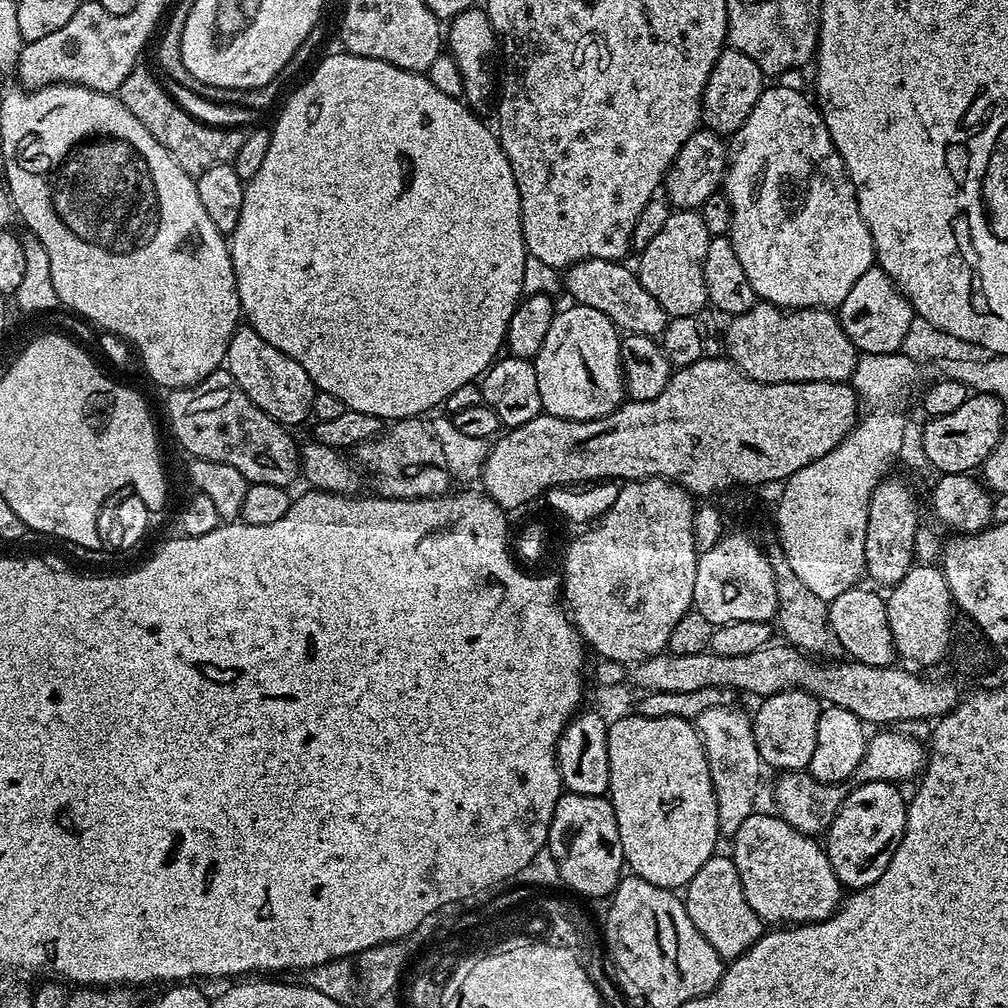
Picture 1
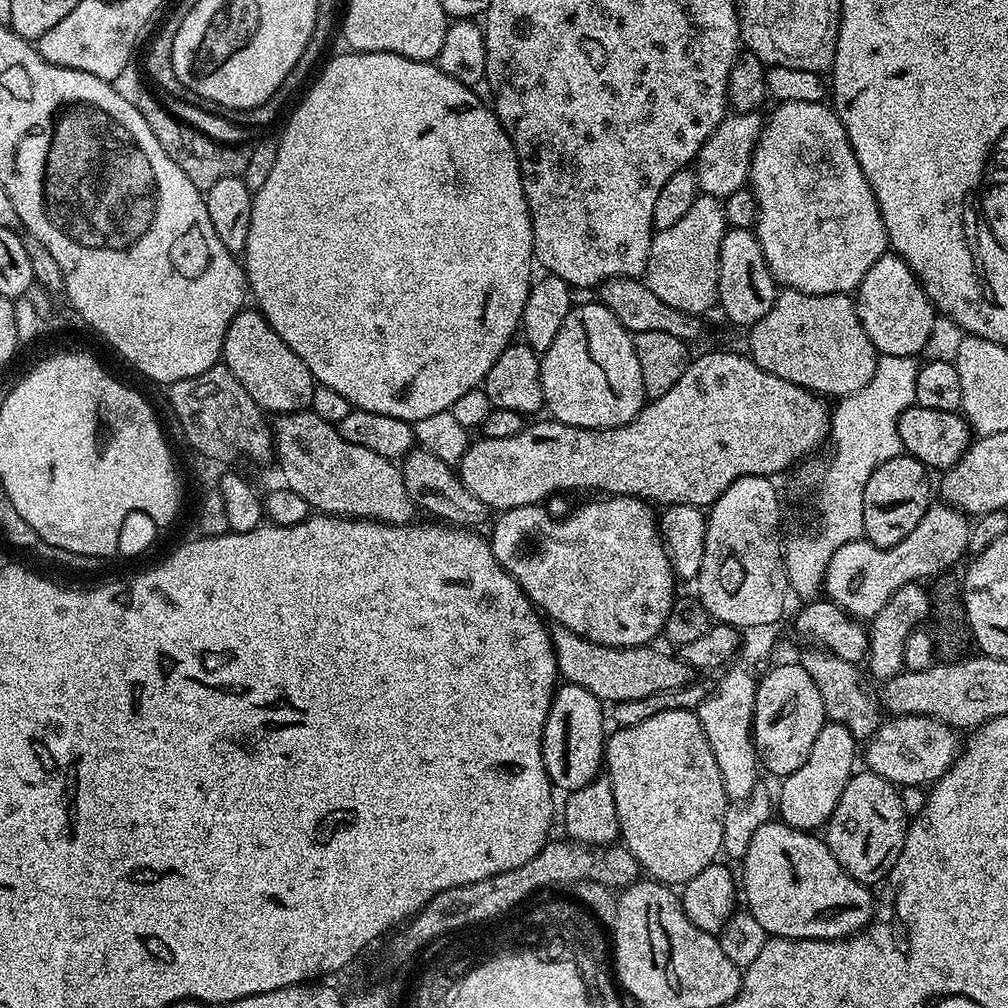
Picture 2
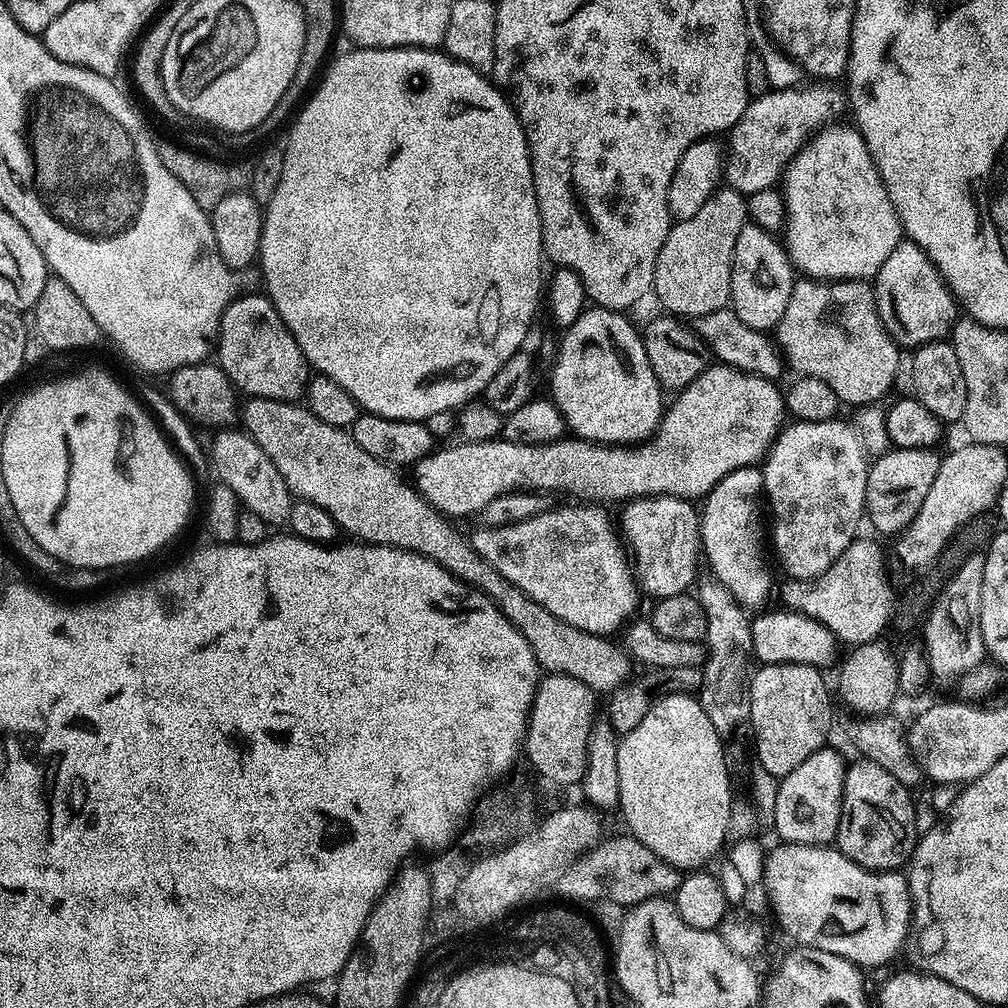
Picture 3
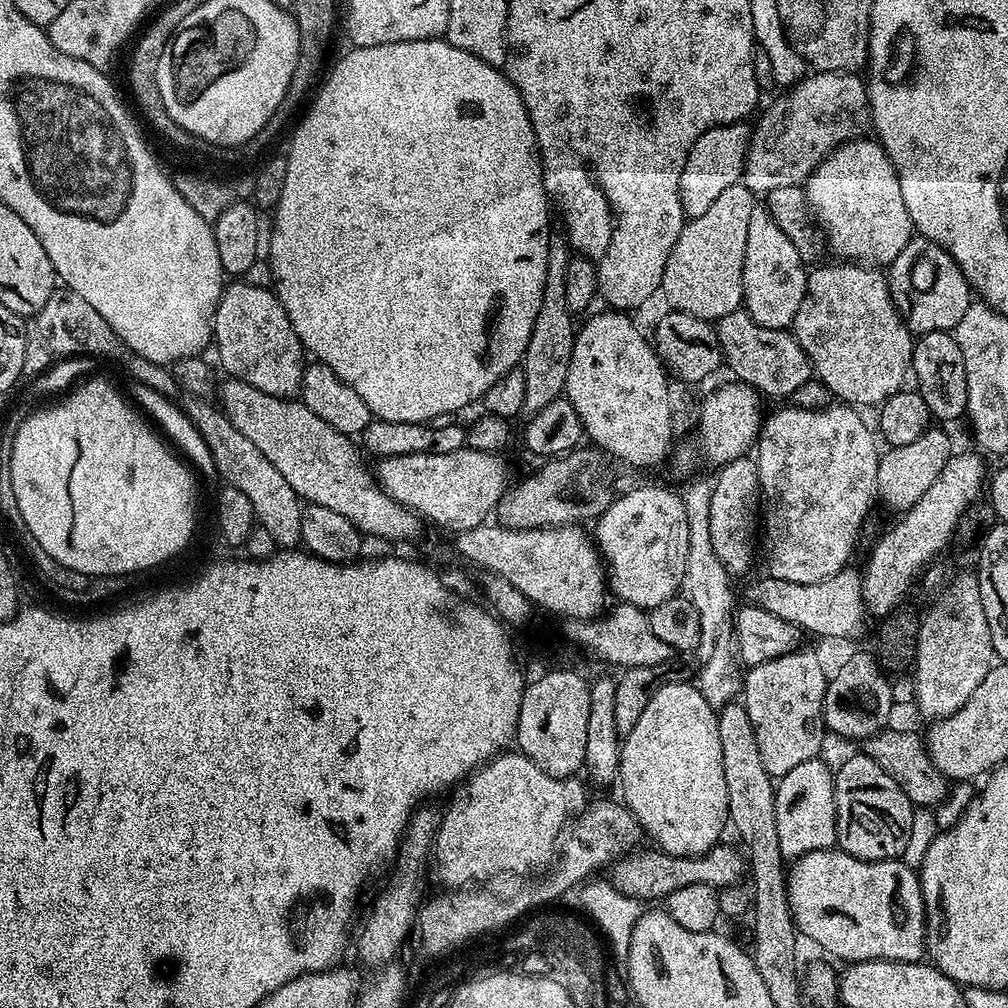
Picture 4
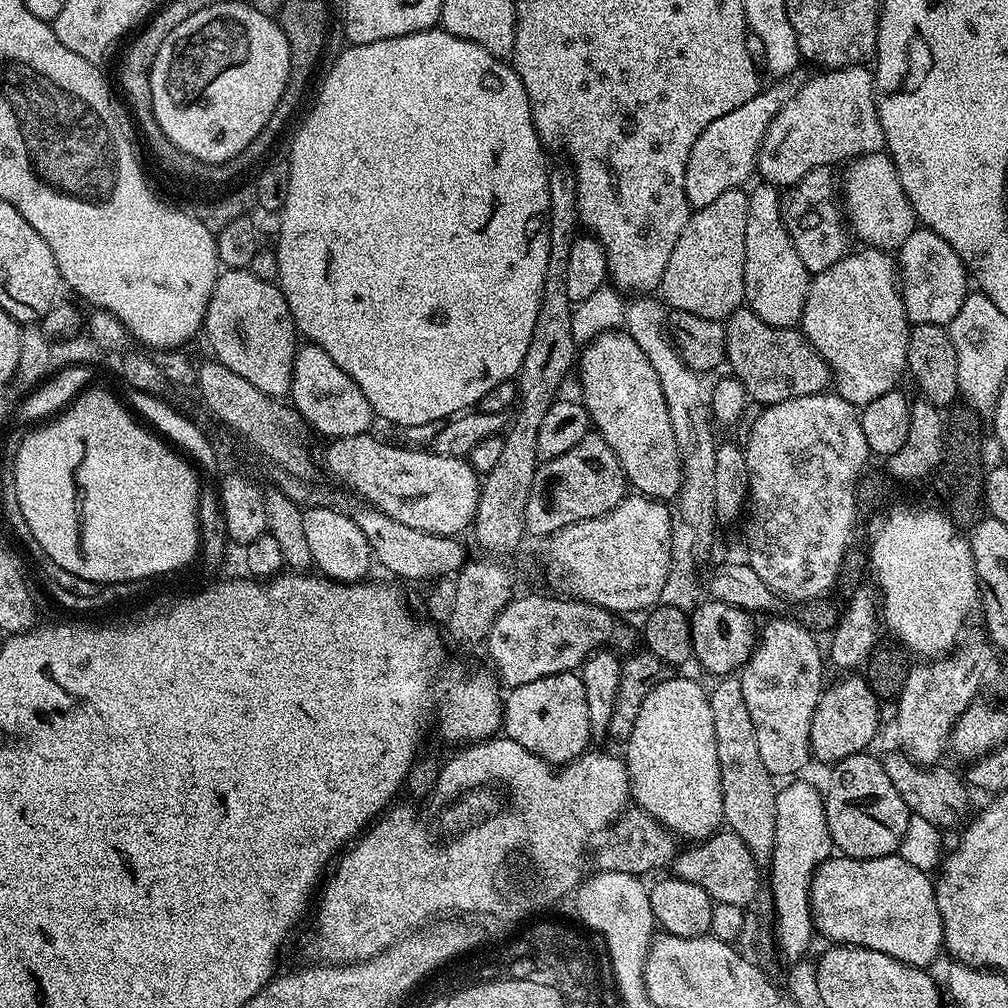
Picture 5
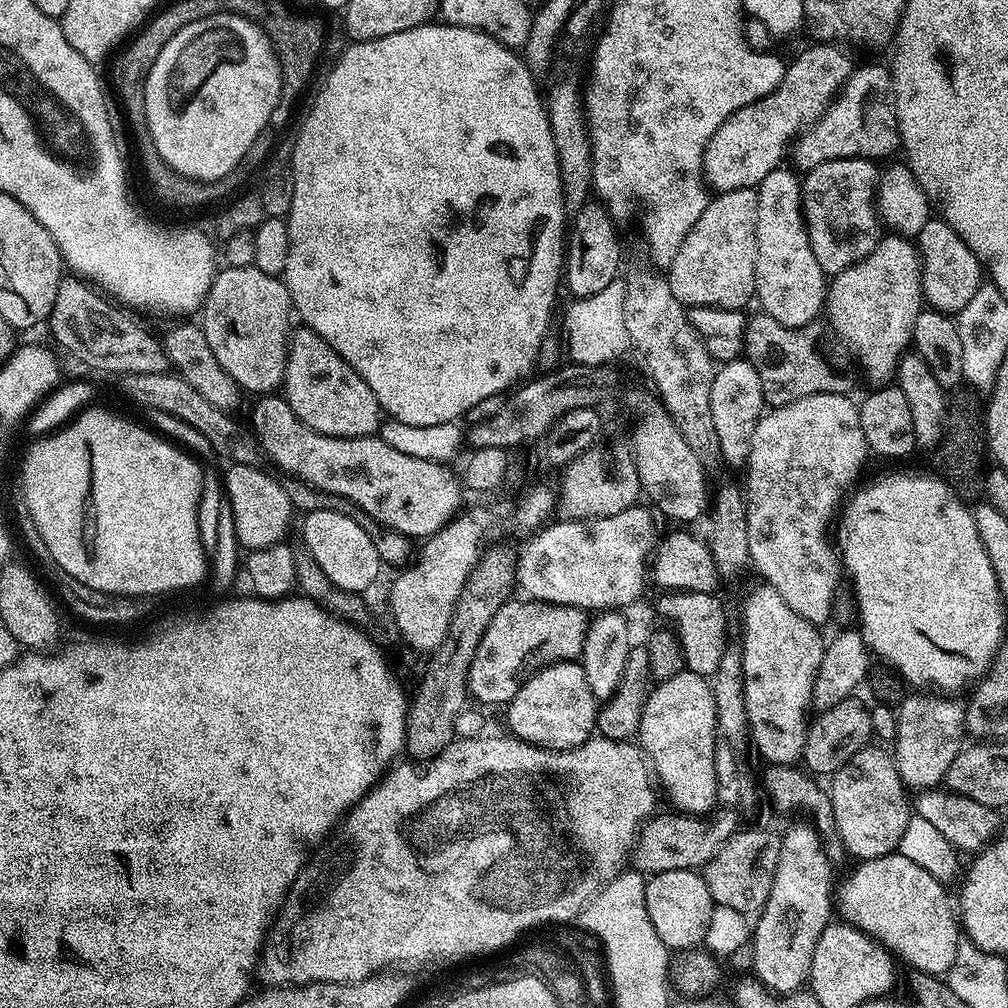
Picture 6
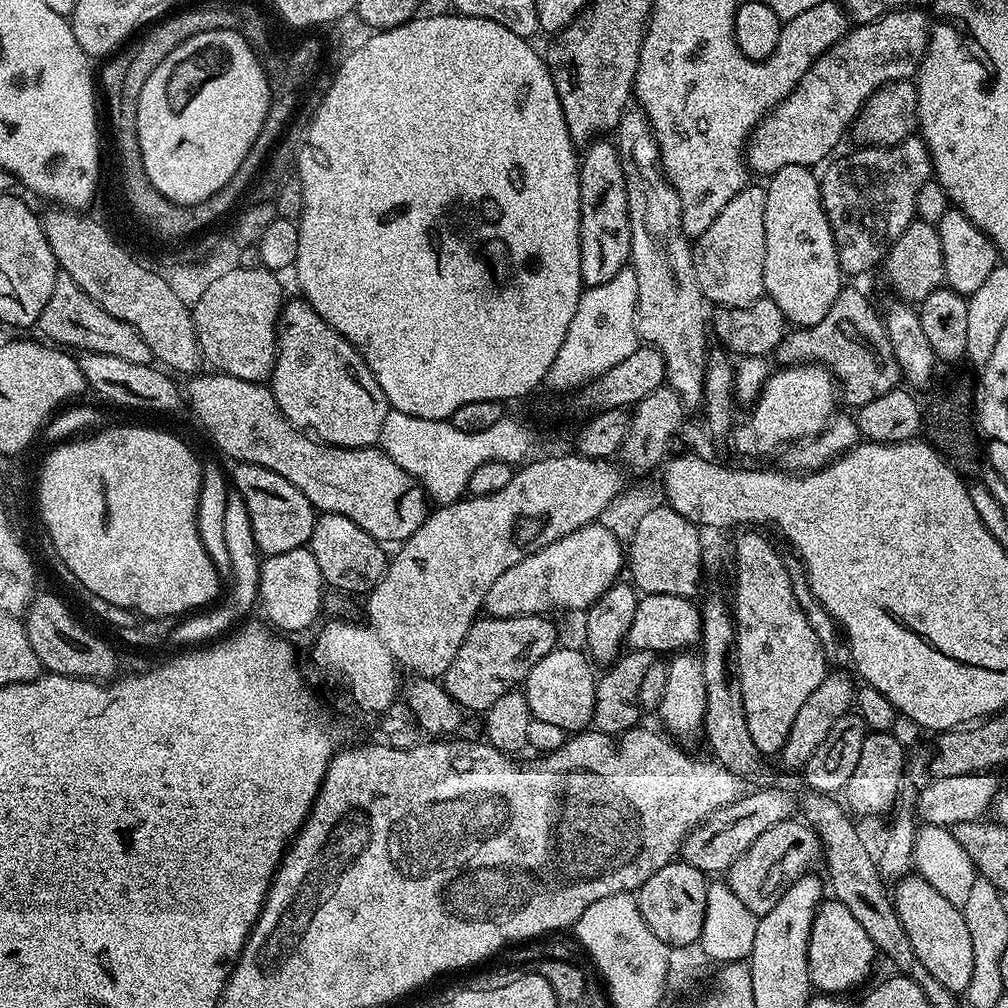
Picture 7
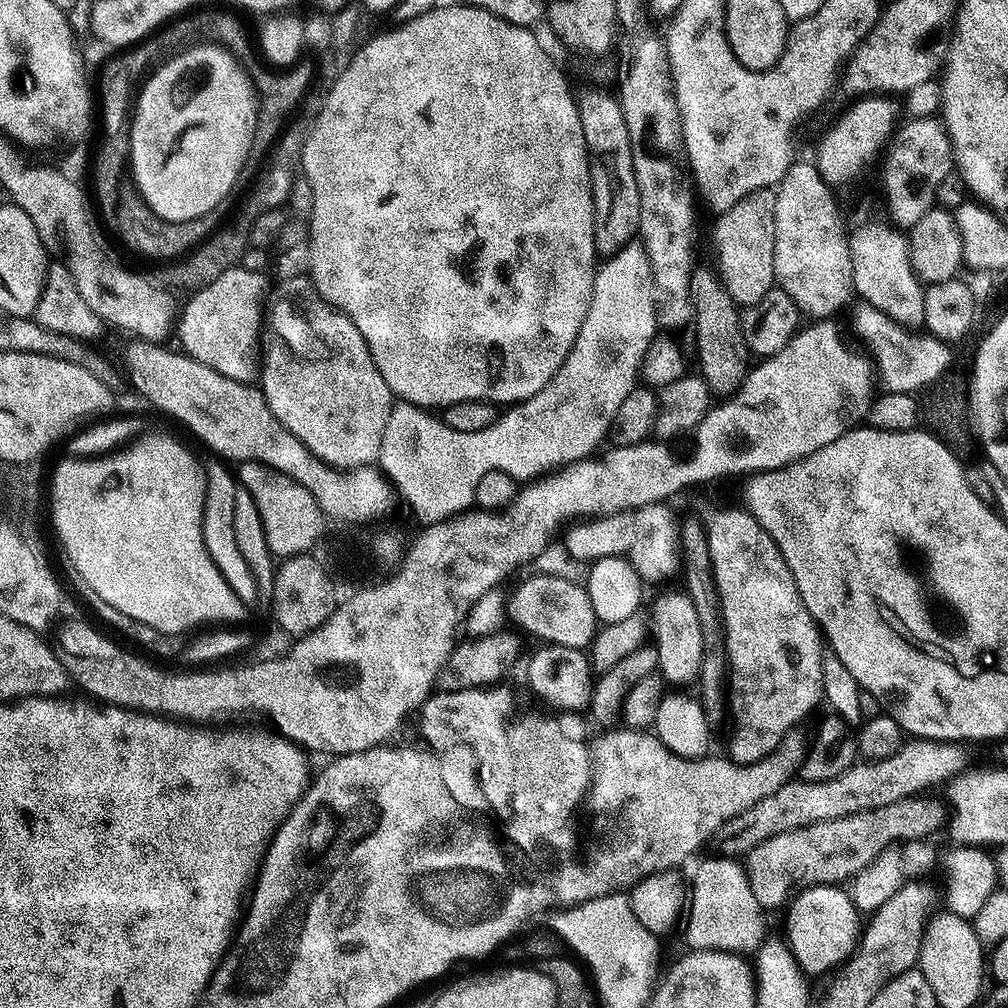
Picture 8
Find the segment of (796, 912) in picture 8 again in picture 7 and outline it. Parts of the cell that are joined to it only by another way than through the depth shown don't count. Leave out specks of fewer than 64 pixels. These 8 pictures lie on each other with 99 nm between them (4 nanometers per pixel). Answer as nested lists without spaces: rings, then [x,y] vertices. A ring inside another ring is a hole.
[[[828,898],[816,909],[816,917],[812,923],[812,933],[808,939],[808,973],[812,979],[812,987],[820,994],[844,994],[847,988],[856,988],[872,972],[872,959],[877,959],[878,953],[872,946],[870,934],[858,926],[854,914],[846,910],[841,900]]]

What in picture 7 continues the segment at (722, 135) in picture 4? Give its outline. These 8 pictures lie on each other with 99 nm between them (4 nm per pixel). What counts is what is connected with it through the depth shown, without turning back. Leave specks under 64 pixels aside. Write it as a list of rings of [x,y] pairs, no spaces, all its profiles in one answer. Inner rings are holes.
[[[909,6],[899,8],[897,12],[887,12],[885,16],[872,20],[868,24],[849,27],[837,44],[830,46],[830,50],[826,50],[816,59],[814,66],[810,66],[802,82],[794,86],[792,93],[756,125],[746,145],[746,163],[749,169],[753,173],[771,174],[782,170],[782,166],[812,168],[817,166],[816,164],[823,165],[833,155],[831,152],[839,146],[840,139],[846,136],[852,121],[856,119],[864,103],[878,89],[886,86],[891,80],[915,77],[920,71],[920,64],[924,61],[924,55],[928,49],[930,31],[930,20],[927,15],[925,16],[915,6]]]

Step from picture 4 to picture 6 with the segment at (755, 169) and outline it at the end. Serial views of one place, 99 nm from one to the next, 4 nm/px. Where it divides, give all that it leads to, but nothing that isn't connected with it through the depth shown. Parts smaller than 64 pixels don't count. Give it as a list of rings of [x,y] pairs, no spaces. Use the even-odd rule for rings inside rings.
[[[864,64],[860,68],[859,65],[844,84],[839,96],[833,100],[831,107],[795,145],[795,167],[807,170],[827,160],[859,156],[863,160],[880,162],[883,161],[883,156],[890,155],[895,148],[897,151],[901,147],[900,127],[896,121],[893,101],[890,99],[891,86],[892,73],[887,67],[883,68],[880,64]]]

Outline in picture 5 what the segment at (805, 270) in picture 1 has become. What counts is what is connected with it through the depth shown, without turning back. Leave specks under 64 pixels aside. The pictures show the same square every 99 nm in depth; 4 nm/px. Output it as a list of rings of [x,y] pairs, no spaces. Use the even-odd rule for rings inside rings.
[[[871,152],[865,156],[855,157],[843,169],[842,207],[851,235],[861,241],[861,245],[881,250],[898,250],[902,242],[918,226],[916,211],[910,206],[898,178],[898,170],[892,157],[884,152]]]

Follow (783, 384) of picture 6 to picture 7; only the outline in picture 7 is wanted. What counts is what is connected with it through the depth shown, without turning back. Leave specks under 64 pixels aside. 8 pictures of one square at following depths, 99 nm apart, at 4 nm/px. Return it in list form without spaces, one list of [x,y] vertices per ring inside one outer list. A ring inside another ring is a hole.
[[[841,287],[838,298],[834,298],[834,306],[826,313],[826,318],[809,328],[796,328],[789,331],[780,340],[776,347],[774,359],[777,365],[791,366],[794,364],[819,364],[832,373],[839,391],[842,393],[842,400],[852,407],[852,410],[859,410],[866,406],[866,402],[874,402],[874,398],[882,398],[891,388],[901,383],[902,373],[894,350],[890,346],[890,338],[884,329],[884,322],[881,313],[872,306],[871,302],[863,296],[856,288]]]

